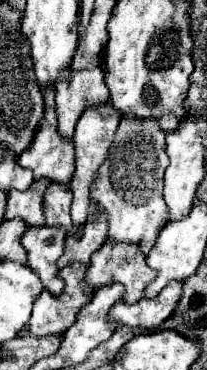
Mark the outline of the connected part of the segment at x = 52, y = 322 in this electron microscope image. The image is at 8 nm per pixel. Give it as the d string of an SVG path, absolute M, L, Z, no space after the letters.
M72 269L72 279L64 279L66 287L62 295L50 295L50 291L42 291L40 299L34 303L32 317L28 325L18 333L24 335L56 335L64 333L74 321L80 311L80 307L88 301L84 289L82 289L82 277L80 271Z

